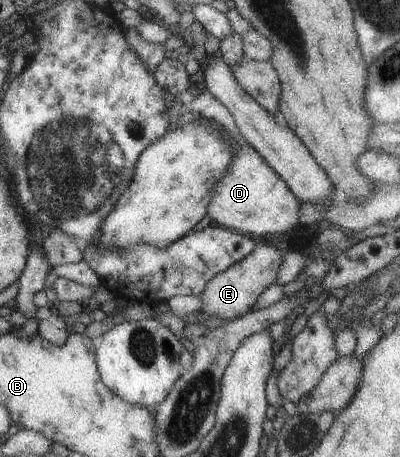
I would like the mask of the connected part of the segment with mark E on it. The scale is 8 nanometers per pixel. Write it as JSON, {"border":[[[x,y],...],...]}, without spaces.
{"border":[[[262,242],[256,243],[256,247],[244,259],[219,273],[206,285],[206,289],[200,292],[202,299],[202,311],[206,315],[216,315],[222,319],[237,318],[253,309],[256,300],[272,283],[276,282],[276,275],[285,255],[278,248]]]}

